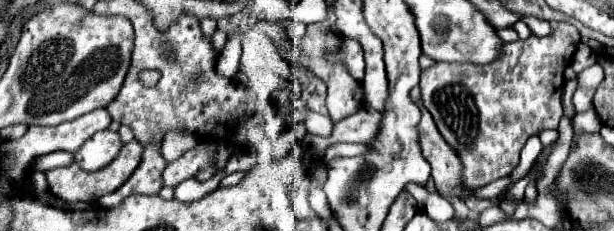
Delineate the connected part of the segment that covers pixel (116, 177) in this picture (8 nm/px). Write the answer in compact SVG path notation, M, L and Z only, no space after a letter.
M128 142L122 146L118 158L108 164L106 168L102 170L96 170L96 172L84 172L80 170L76 164L70 164L70 166L64 166L64 168L54 168L54 170L48 170L46 172L46 180L48 180L48 188L50 192L60 198L60 200L66 200L66 202L76 202L76 200L84 200L84 202L96 202L98 198L102 198L104 194L110 194L114 190L118 190L130 176L132 172L136 170L136 166L140 164L140 158L142 158L142 146L138 142Z

